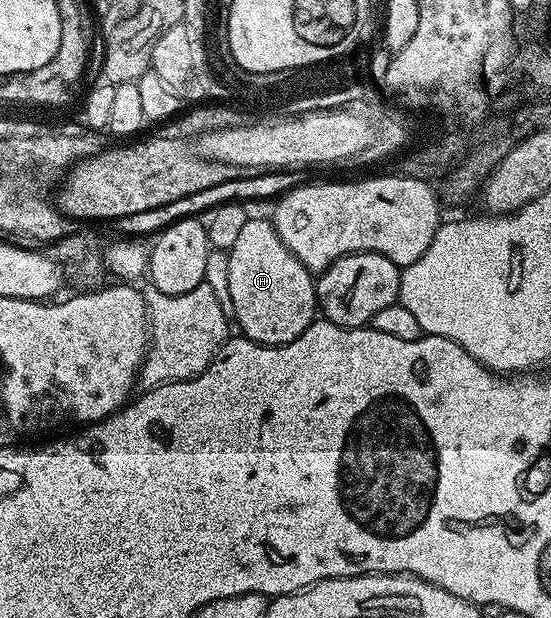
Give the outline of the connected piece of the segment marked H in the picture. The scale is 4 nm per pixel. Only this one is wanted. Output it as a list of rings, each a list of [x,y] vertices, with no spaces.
[[[256,215],[250,216],[247,223],[239,230],[239,236],[235,243],[227,251],[230,267],[228,268],[228,286],[231,291],[231,302],[234,307],[232,320],[235,322],[242,334],[250,341],[257,341],[260,345],[286,345],[303,331],[318,316],[317,308],[317,287],[314,274],[309,268],[298,259],[295,254],[279,239],[277,229],[273,226],[272,220]]]

